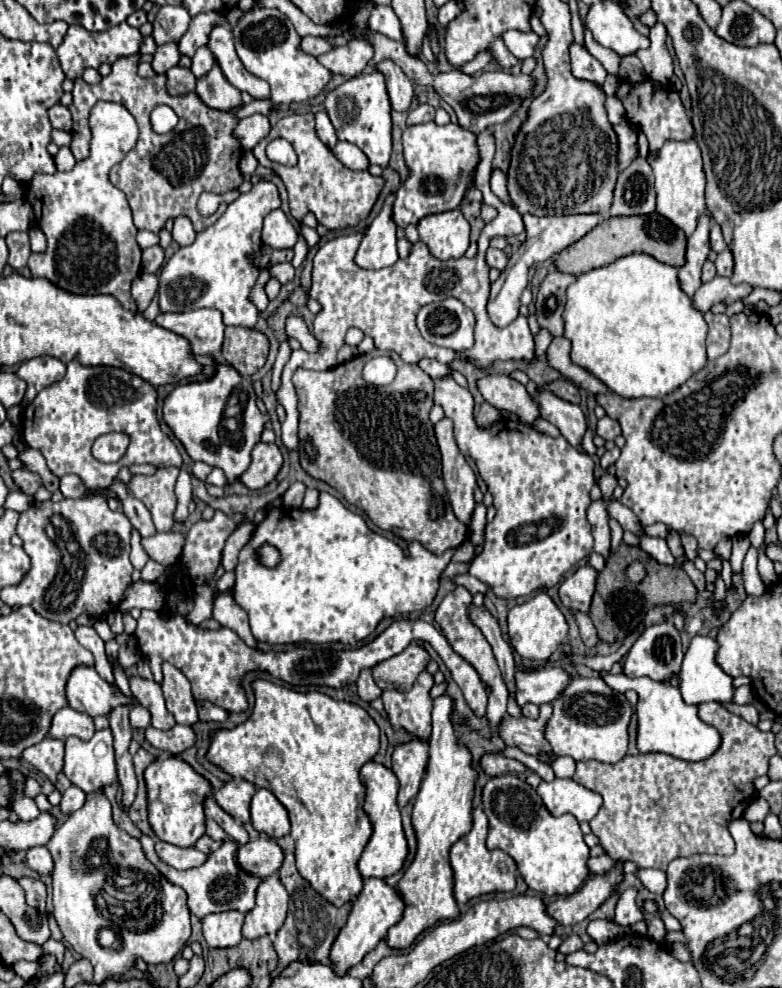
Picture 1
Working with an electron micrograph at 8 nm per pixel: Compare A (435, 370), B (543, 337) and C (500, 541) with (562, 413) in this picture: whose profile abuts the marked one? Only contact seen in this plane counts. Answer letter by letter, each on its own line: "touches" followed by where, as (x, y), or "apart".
A: apart
B: apart
C: touches (569, 442)

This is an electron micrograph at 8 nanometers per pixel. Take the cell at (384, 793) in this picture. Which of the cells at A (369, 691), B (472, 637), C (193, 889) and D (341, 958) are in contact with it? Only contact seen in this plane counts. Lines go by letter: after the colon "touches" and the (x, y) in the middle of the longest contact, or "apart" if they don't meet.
A: apart
B: apart
C: apart
D: touches (375, 877)

